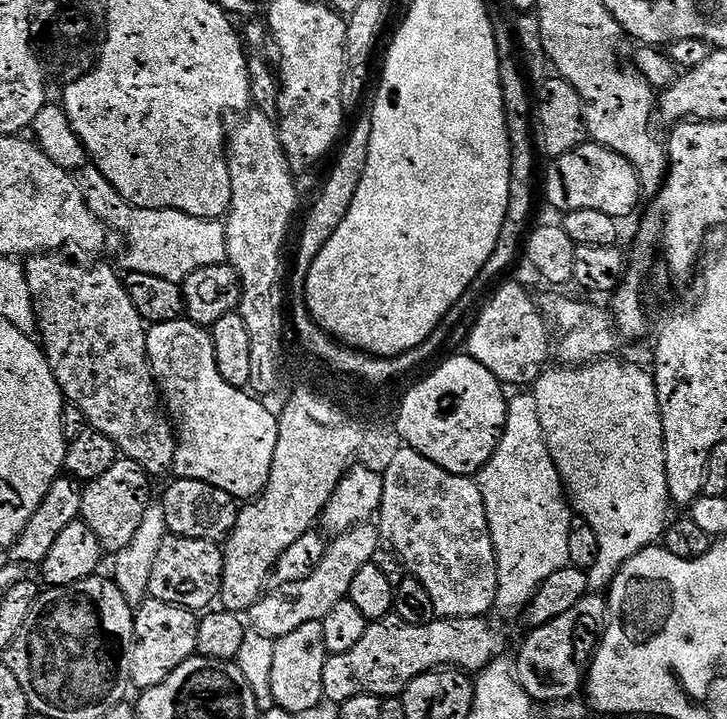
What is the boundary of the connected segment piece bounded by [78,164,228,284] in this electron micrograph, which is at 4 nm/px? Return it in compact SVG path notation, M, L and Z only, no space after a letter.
M93 164L79 171L81 192L91 212L108 225L109 229L124 235L128 249L124 252L128 272L154 274L180 284L200 267L228 263L225 221L194 218L173 208L140 208L124 200L108 179Z

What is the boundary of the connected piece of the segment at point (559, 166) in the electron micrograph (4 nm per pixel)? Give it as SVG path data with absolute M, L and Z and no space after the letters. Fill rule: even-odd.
M585 142L580 147L566 154L555 157L551 161L548 173L544 176L544 196L552 208L557 208L560 214L574 210L602 210L602 214L610 214L617 218L628 216L636 208L636 202L642 193L640 177L636 168L622 154L604 147L603 144Z

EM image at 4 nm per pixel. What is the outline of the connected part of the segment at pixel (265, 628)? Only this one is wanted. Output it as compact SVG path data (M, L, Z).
M372 522L360 523L348 531L341 532L327 545L324 557L317 568L302 578L301 581L290 581L276 586L272 592L265 591L258 603L249 608L246 616L251 627L271 638L279 638L290 634L298 626L306 622L323 620L330 609L338 602L348 599L350 582L354 582L354 574L362 570L362 566L373 563L378 553L372 548L372 535L378 531L377 525Z

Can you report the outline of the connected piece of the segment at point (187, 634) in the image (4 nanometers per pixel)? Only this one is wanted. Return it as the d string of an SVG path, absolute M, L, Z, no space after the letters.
M151 598L145 599L144 603L135 609L134 615L136 617L136 640L130 650L130 674L128 679L131 687L134 686L136 690L143 690L158 686L171 672L178 670L178 666L182 666L182 662L186 662L191 656L197 655L198 616L191 608L183 608L177 604Z

